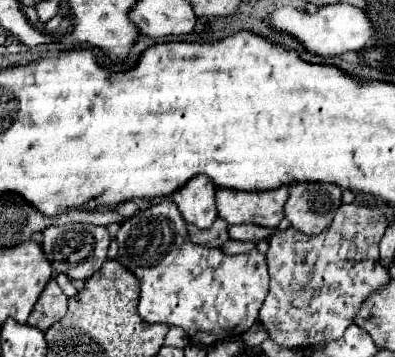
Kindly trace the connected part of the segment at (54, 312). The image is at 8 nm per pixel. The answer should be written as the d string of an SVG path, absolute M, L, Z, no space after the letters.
M53 274L51 280L47 282L47 288L41 292L27 324L35 326L39 330L47 330L51 324L61 320L65 316L65 312L67 312L67 296L57 286L55 274Z

